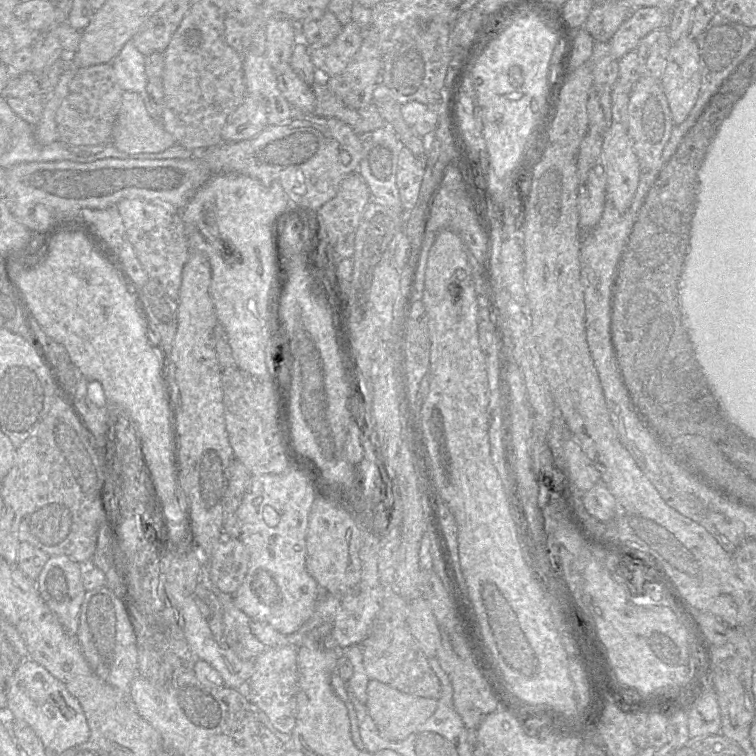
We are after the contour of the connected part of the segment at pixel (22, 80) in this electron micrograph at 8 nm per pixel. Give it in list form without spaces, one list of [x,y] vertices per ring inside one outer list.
[[[27,71],[10,76],[1,96],[17,116],[32,126],[38,124],[42,117],[46,96],[35,74]]]

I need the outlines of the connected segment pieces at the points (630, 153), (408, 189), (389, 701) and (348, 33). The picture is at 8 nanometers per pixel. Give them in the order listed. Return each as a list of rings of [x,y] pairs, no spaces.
[[[614,123],[604,132],[602,138],[602,159],[606,173],[606,197],[620,212],[625,212],[635,195],[642,170],[624,125]]]
[[[403,146],[398,156],[396,183],[404,212],[410,212],[416,205],[425,170],[425,159],[415,156]]]
[[[370,679],[365,703],[380,735],[392,742],[406,739],[435,712],[437,699],[417,697],[400,692],[380,681]]]
[[[351,21],[344,25],[332,43],[323,47],[310,47],[314,67],[324,76],[341,74],[362,43],[362,29]]]

